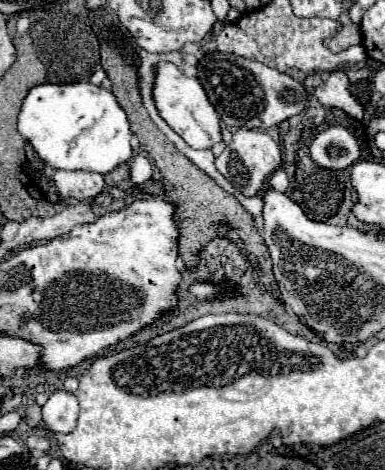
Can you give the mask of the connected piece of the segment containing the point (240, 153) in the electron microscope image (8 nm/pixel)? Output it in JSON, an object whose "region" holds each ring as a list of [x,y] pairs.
{"region":[[[239,129],[231,143],[223,149],[223,153],[215,159],[215,165],[219,169],[219,173],[231,181],[231,185],[243,193],[245,197],[255,197],[267,183],[269,175],[279,169],[281,165],[281,149],[279,145],[273,141],[271,135],[263,133],[263,131],[253,131],[253,129]]]}

